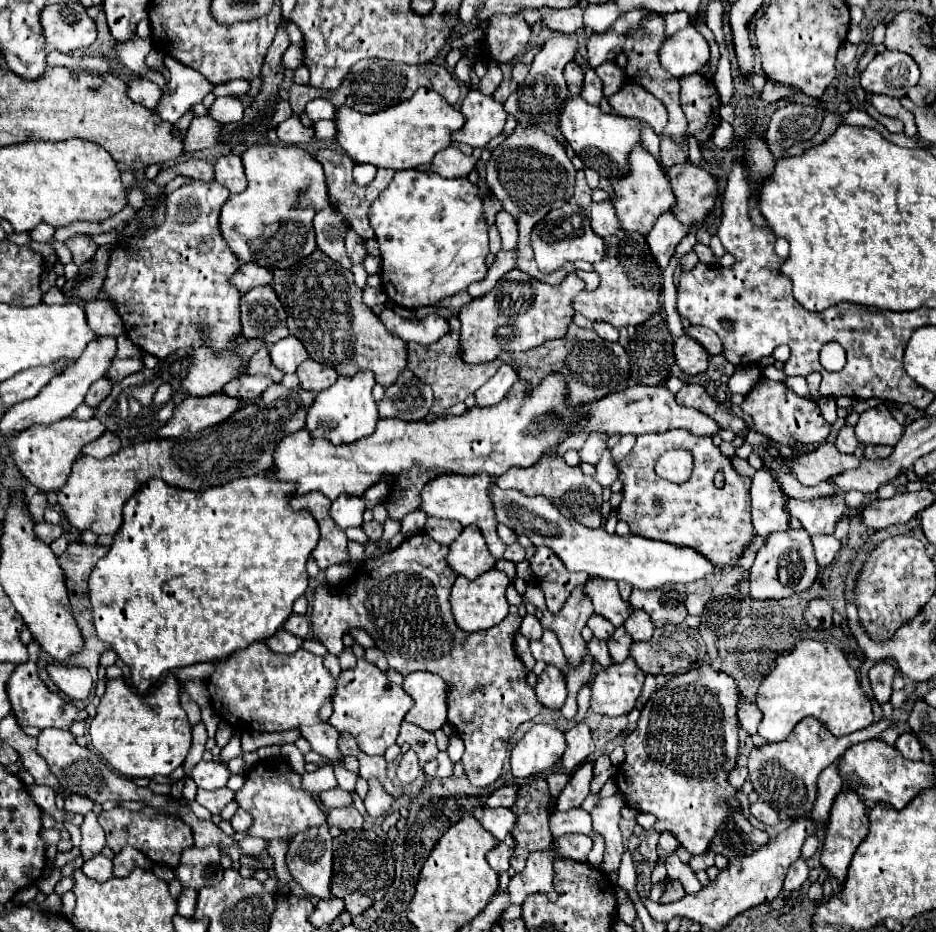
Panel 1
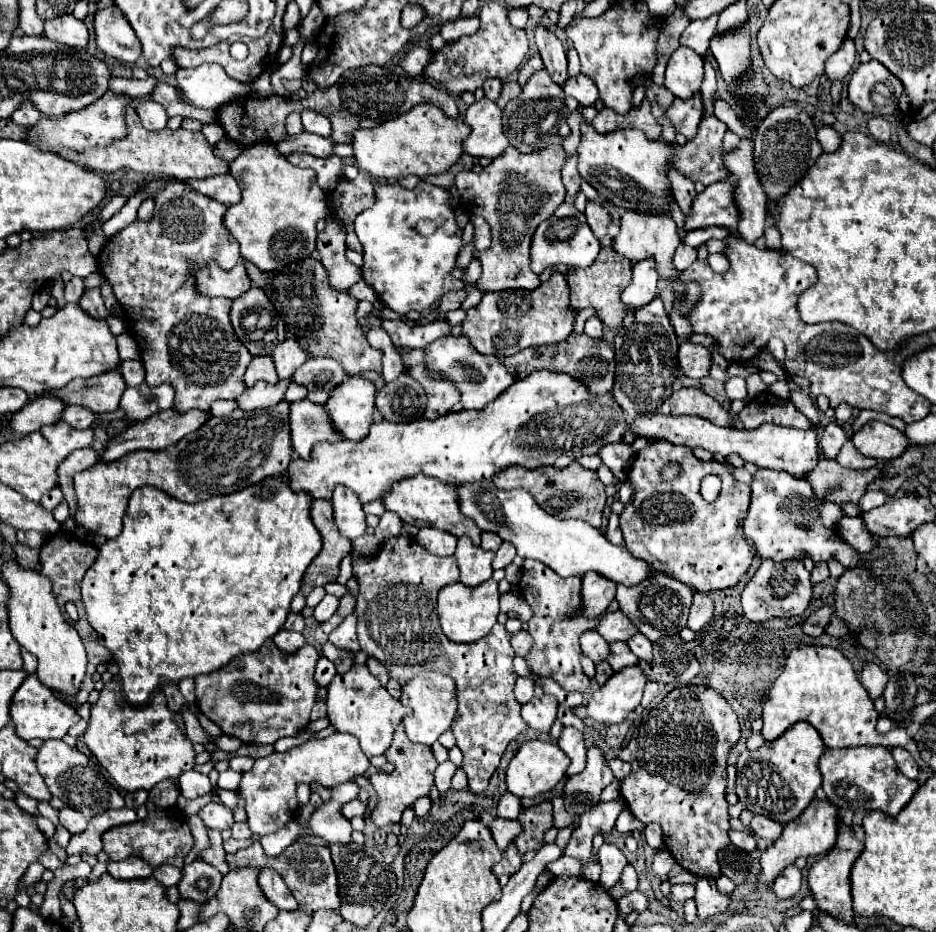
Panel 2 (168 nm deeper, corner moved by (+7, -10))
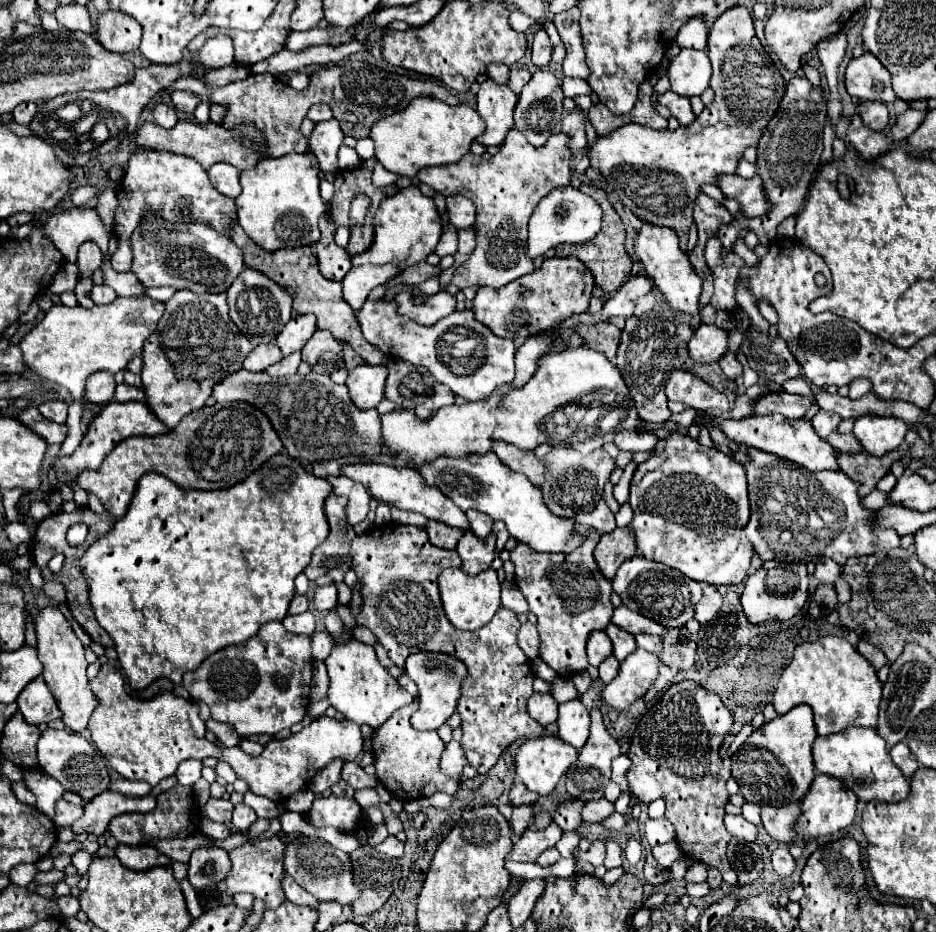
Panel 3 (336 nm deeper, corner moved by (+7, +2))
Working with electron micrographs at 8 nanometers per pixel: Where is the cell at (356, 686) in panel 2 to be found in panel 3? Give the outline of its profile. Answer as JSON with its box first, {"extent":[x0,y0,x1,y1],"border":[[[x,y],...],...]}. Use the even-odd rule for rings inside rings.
{"extent":[325,639,413,729],"border":[[[351,639],[345,645],[333,647],[331,655],[325,659],[329,671],[329,703],[349,721],[357,725],[369,725],[371,729],[379,729],[393,711],[403,705],[413,703],[413,695],[407,693],[399,683],[387,673],[387,669],[377,661],[371,645],[359,643]]]}

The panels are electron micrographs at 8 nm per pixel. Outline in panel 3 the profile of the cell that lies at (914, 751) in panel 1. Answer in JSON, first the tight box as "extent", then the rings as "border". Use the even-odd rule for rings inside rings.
{"extent":[891,741,919,777],"border":[[[905,741],[897,743],[895,747],[891,747],[891,757],[893,757],[895,765],[903,771],[905,777],[913,777],[913,773],[919,769],[917,759],[913,757],[913,753],[909,753],[909,747],[905,745]]]}

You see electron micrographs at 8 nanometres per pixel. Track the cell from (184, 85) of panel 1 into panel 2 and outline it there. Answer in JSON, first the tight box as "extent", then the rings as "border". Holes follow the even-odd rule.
{"extent":[175,63,249,109],"border":[[[217,63],[179,69],[175,77],[183,99],[189,99],[193,105],[203,109],[217,109],[225,101],[231,101],[233,97],[245,95],[249,91],[249,85],[233,81]]]}

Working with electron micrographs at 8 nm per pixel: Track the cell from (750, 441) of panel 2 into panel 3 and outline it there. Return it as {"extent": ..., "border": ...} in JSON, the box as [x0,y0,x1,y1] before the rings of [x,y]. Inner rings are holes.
{"extent":[693,413,837,471],"border":[[[697,413],[693,419],[693,425],[703,427],[703,429],[719,429],[735,445],[747,445],[753,449],[773,453],[773,455],[783,457],[787,461],[793,461],[809,471],[821,471],[821,469],[835,471],[837,469],[835,449],[825,439],[817,437],[811,421],[807,421],[807,419],[787,419],[787,417],[781,417],[779,413],[769,413],[769,415],[749,415],[749,417],[737,421],[737,419],[709,417],[705,413]]]}

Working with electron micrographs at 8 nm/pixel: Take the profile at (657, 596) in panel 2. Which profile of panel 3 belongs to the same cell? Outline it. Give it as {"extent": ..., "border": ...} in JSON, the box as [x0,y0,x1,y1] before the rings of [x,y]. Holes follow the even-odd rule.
{"extent":[613,557,701,627],"border":[[[645,557],[627,559],[613,579],[613,591],[631,609],[665,627],[683,627],[693,617],[693,605],[701,599],[701,583]]]}

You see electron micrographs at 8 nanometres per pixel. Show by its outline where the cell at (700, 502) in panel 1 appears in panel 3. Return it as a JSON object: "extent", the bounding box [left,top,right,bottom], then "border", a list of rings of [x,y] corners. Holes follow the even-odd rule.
{"extent":[629,433,753,585],"border":[[[669,433],[665,447],[653,453],[647,461],[637,465],[631,479],[631,509],[633,521],[629,529],[635,535],[637,551],[649,561],[659,561],[671,569],[681,571],[693,581],[709,585],[735,585],[747,577],[753,545],[745,537],[745,525],[749,521],[749,497],[747,497],[747,475],[745,467],[733,457],[703,447],[689,435]]]}

